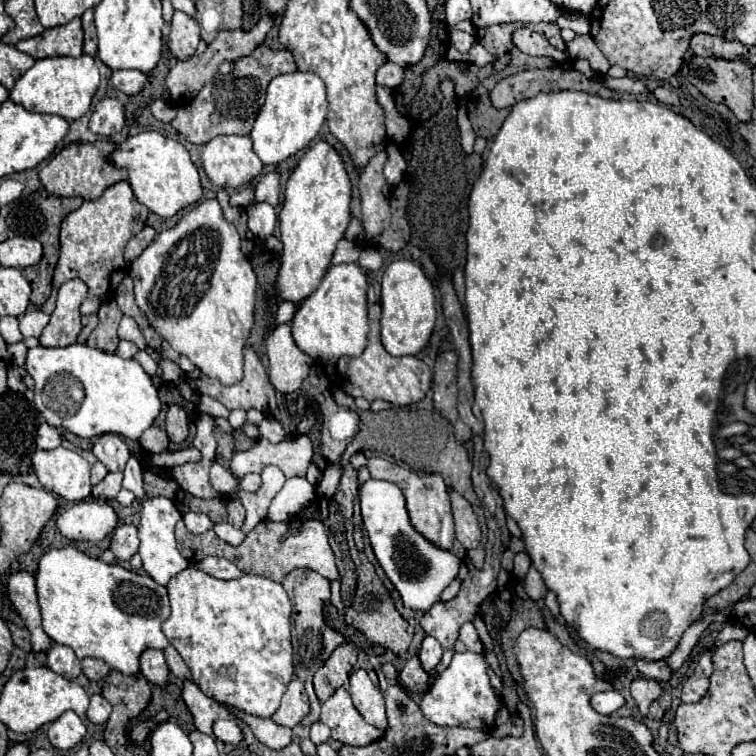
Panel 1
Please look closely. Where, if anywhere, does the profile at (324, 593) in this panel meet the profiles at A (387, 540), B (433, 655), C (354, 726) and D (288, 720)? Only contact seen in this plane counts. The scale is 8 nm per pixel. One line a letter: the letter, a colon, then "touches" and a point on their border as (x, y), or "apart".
A: apart
B: apart
C: touches (320, 711)
D: touches (308, 697)

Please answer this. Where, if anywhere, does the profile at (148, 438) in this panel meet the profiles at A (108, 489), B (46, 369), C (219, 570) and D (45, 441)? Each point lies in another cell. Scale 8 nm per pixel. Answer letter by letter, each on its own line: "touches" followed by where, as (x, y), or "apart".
A: apart
B: touches (145, 430)
C: apart
D: apart

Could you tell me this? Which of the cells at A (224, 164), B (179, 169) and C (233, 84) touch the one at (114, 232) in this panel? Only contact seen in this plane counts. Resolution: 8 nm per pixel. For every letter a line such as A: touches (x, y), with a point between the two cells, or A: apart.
A: apart
B: touches (136, 198)
C: apart

